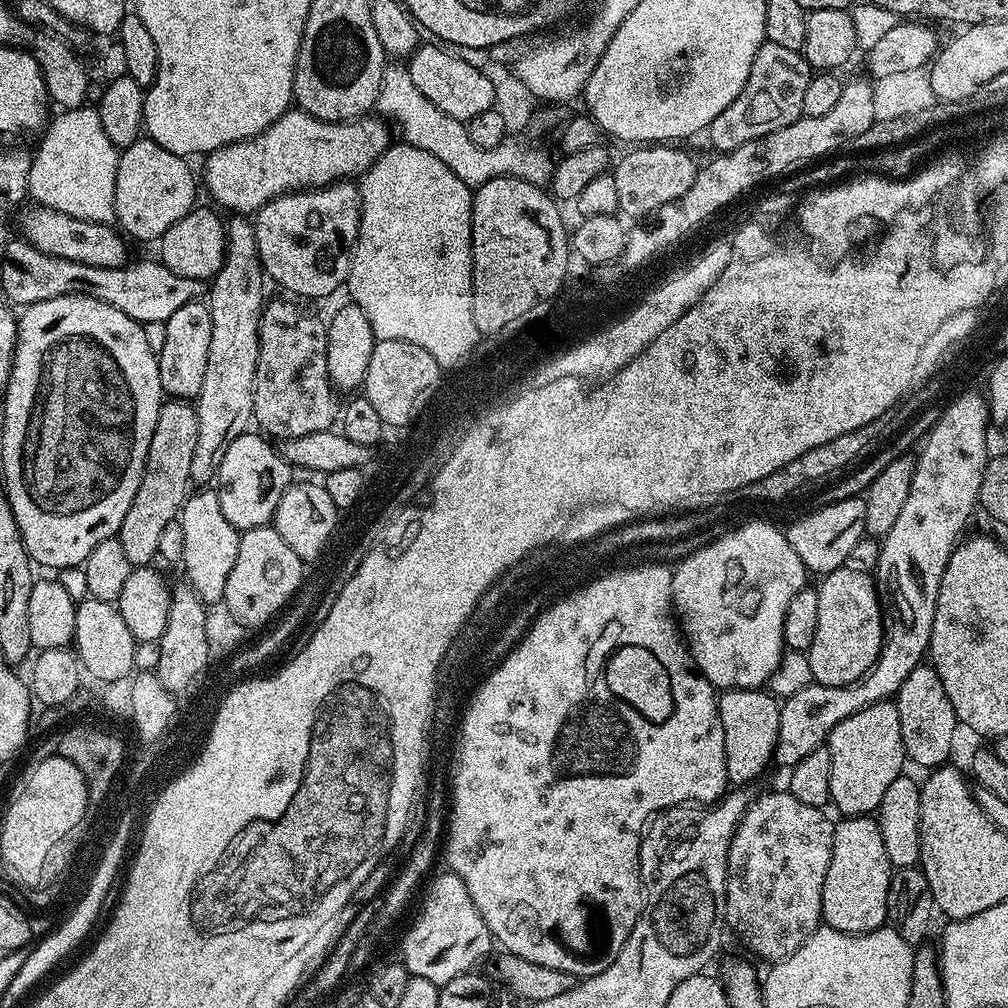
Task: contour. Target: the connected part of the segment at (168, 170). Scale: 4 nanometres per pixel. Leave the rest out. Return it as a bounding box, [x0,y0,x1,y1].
[114,138,198,242]

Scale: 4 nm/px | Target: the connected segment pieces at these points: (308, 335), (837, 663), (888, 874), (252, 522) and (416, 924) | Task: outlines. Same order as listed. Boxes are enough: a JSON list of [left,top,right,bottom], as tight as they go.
[[252,299,342,442],[806,566,884,688],[822,815,893,932],[218,430,293,532],[398,871,494,986]]

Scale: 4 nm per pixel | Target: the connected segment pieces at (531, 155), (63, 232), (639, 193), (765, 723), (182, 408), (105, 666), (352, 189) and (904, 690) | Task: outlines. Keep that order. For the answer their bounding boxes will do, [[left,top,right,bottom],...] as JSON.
[[375,63,553,190],[19,206,129,268],[611,142,698,217],[716,688,781,786],[118,399,198,566],[74,599,137,682],[254,182,360,298],[894,664,958,770]]

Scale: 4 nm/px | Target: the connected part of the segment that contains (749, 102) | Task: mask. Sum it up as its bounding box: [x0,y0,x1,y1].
[706,42,814,152]

